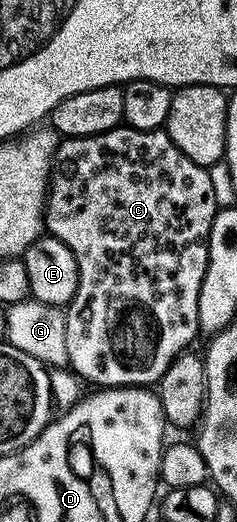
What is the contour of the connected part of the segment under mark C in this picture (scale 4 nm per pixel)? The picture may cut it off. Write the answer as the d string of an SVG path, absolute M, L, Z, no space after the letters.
M121 125L112 131L107 131L101 135L91 135L90 137L74 137L73 139L61 138L56 145L56 158L52 165L52 173L48 181L48 198L44 204L44 226L47 234L56 238L60 242L64 242L72 251L77 259L78 281L77 291L74 293L71 302L66 307L65 314L65 331L66 331L66 353L68 354L67 366L85 384L96 383L97 388L105 387L143 387L145 385L159 384L160 378L166 373L166 369L180 355L185 354L189 350L188 347L196 339L196 334L201 334L202 328L198 321L198 293L202 289L202 281L206 277L206 265L208 264L208 238L212 232L214 225L214 217L218 210L218 202L216 203L216 187L212 184L213 172L206 167L198 166L194 161L190 161L190 157L186 157L186 153L182 153L182 149L178 149L178 145L174 145L174 141L168 135L167 130L159 131L139 131L127 125Z

